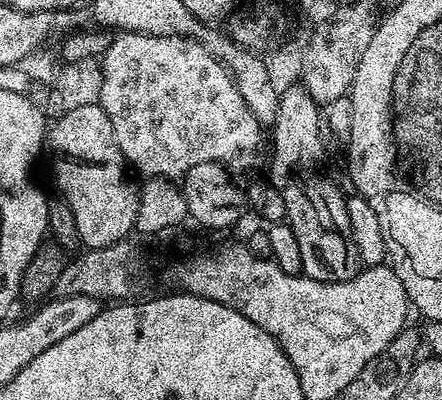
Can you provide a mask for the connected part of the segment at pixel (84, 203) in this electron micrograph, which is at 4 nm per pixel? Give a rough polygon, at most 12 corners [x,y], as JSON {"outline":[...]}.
{"outline":[[60,158],[55,183],[83,247],[135,231],[129,175]]}

